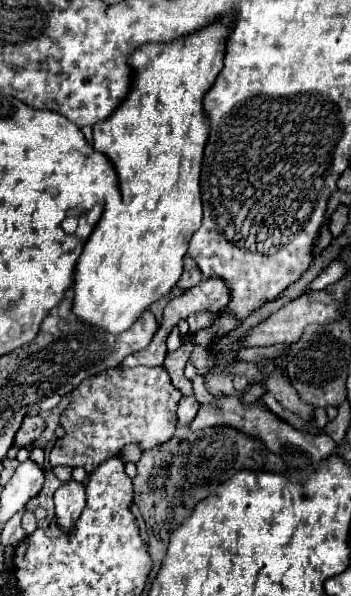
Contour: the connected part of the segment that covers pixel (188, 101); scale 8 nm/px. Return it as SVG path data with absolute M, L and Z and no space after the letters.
M225 18L203 30L173 40L171 44L145 44L131 54L135 70L133 90L123 100L123 106L111 118L93 126L93 148L109 158L117 172L117 194L105 198L101 220L91 232L83 254L75 266L73 278L73 314L89 326L103 326L111 334L129 330L133 322L153 302L165 298L177 284L183 272L183 256L187 254L191 234L199 230L201 208L201 158L209 134L209 122L203 114L203 96L213 86L223 68L225 38L229 22Z

